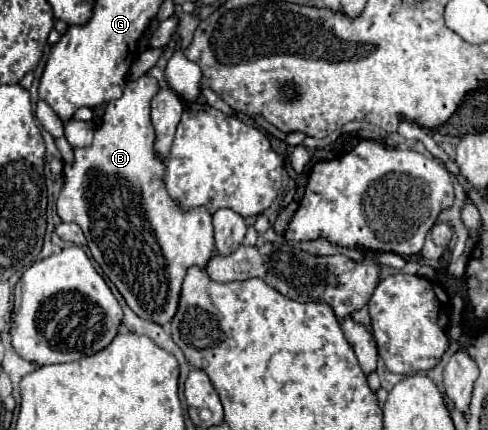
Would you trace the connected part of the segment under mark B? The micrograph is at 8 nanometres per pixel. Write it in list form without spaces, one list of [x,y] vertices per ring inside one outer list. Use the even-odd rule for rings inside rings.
[[[144,75],[136,81],[128,81],[122,97],[108,103],[102,125],[94,131],[92,145],[82,149],[74,147],[74,161],[64,165],[58,215],[62,221],[74,221],[82,227],[94,261],[122,293],[128,307],[142,319],[166,325],[178,309],[178,295],[186,269],[192,265],[206,267],[206,259],[210,259],[214,253],[214,231],[212,217],[206,207],[184,211],[166,191],[166,161],[154,149],[156,131],[152,129],[150,121],[150,101],[156,91],[158,81]]]

